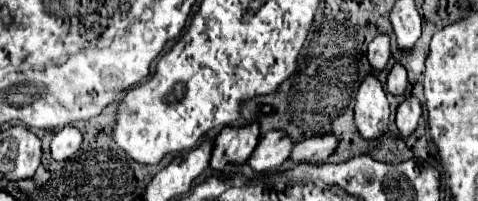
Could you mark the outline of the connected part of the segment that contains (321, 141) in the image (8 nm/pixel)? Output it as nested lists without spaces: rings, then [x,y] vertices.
[[[334,132],[316,134],[292,148],[290,158],[296,162],[324,162],[338,146],[338,136]]]

